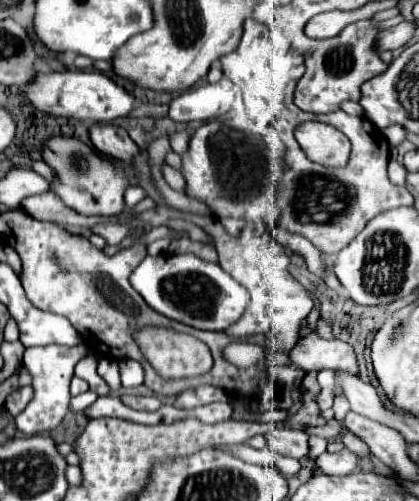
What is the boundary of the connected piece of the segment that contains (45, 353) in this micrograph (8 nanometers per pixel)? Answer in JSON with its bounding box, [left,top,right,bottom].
[17,343,91,435]

